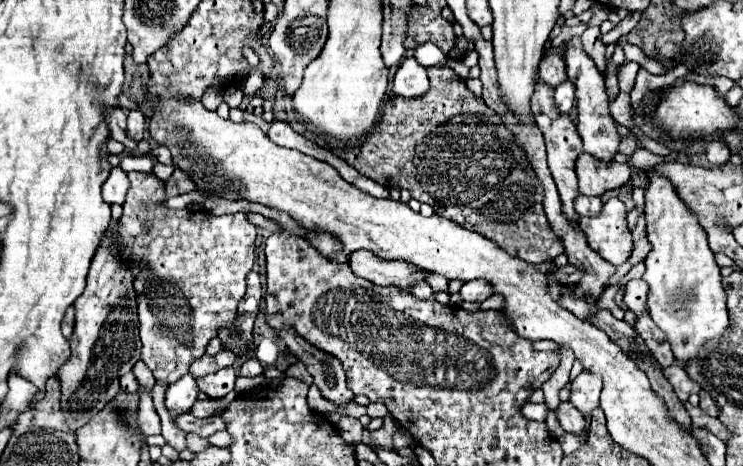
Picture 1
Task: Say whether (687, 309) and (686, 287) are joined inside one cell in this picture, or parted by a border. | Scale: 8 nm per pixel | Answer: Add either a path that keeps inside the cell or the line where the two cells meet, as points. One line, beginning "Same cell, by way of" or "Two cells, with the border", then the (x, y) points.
Same cell, by way of (687, 298)

